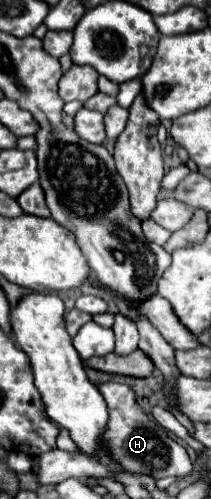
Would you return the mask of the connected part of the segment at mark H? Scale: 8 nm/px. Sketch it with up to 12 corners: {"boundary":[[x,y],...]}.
{"boundary":[[102,384],[116,464],[186,478],[186,450],[140,410],[124,384]]}

